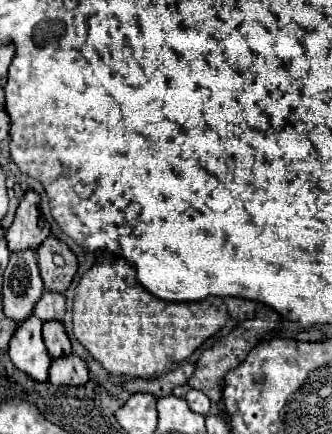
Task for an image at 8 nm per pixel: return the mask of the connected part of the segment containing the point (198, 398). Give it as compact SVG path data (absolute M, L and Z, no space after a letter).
M188 391L188 395L184 397L186 401L188 401L188 405L190 405L190 409L192 411L196 411L196 413L208 413L208 409L210 409L210 399L202 393L202 391Z

